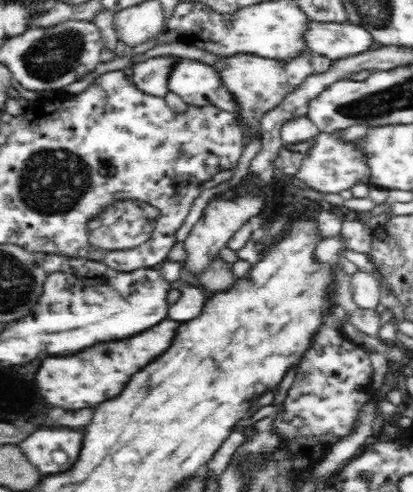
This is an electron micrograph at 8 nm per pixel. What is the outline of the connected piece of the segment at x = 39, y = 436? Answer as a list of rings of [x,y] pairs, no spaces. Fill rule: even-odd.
[[[40,426],[32,432],[22,444],[18,444],[24,456],[38,468],[42,474],[64,472],[74,464],[82,448],[82,434],[72,432],[66,426]],[[54,452],[62,452],[62,458],[54,460]]]

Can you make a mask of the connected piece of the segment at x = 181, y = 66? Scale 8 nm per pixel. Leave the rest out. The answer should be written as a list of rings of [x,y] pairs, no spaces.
[[[174,57],[167,87],[170,92],[181,96],[186,105],[214,105],[237,117],[239,107],[232,95],[222,87],[218,80],[218,71],[212,65]]]

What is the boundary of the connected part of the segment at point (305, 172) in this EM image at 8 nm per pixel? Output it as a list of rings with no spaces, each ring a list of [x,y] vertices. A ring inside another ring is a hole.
[[[339,131],[333,133],[320,132],[316,136],[316,142],[305,153],[302,166],[298,171],[297,178],[305,182],[312,189],[326,194],[338,194],[343,190],[348,190],[358,182],[368,186],[370,183],[370,169],[366,167],[366,159],[362,151],[354,149],[352,140],[341,139],[342,133]]]

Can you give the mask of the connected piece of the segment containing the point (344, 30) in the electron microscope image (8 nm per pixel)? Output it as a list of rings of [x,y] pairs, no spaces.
[[[314,20],[306,22],[302,39],[312,54],[327,56],[331,61],[366,52],[374,42],[372,35],[360,25]]]

